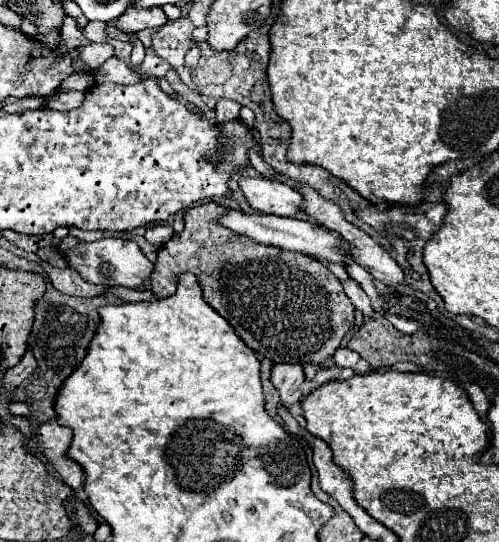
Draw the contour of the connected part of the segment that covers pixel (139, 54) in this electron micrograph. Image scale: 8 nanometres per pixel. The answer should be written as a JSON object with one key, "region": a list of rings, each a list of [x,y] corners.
{"region":[[[136,33],[130,35],[133,41],[133,50],[131,54],[132,66],[138,67],[144,60],[145,57],[145,47],[141,41],[138,41]]]}

